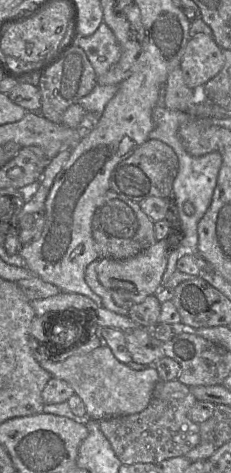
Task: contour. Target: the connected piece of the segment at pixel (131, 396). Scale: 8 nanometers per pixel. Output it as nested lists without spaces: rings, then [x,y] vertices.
[[[105,344],[88,354],[69,356],[62,362],[42,361],[39,364],[52,377],[69,384],[74,394],[84,402],[86,417],[95,421],[143,411],[148,406],[154,387],[160,380],[154,367],[135,371],[118,361]]]

